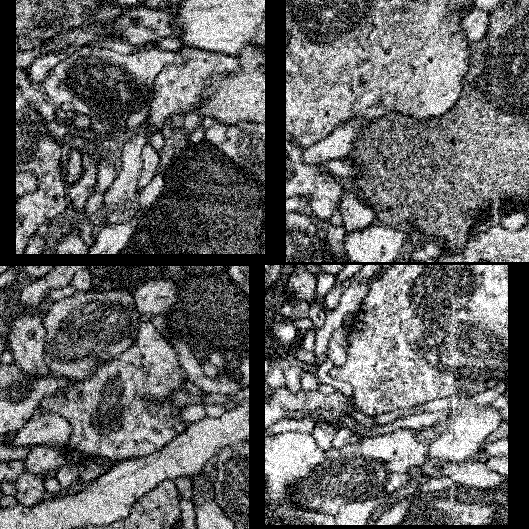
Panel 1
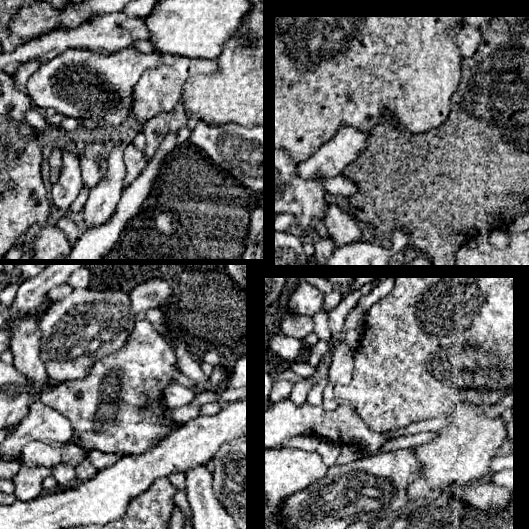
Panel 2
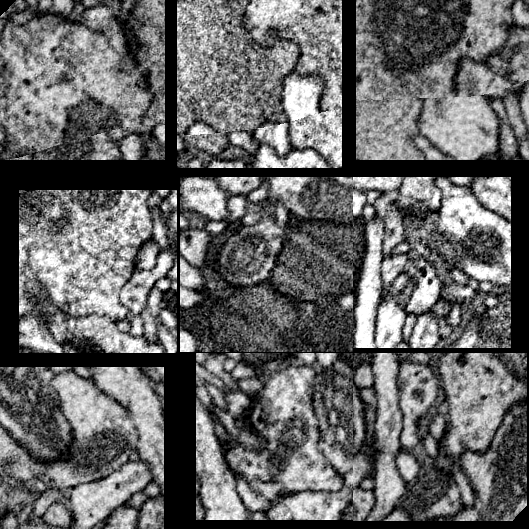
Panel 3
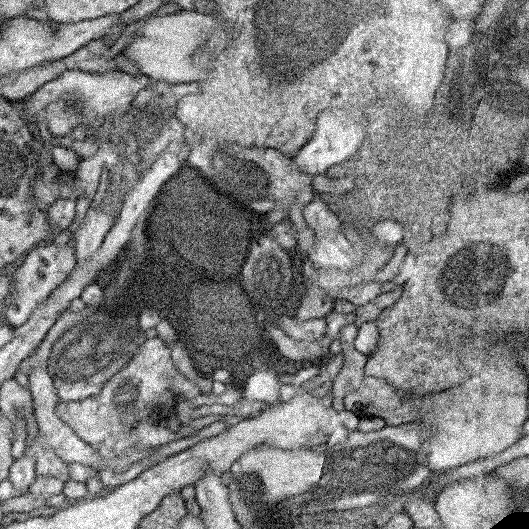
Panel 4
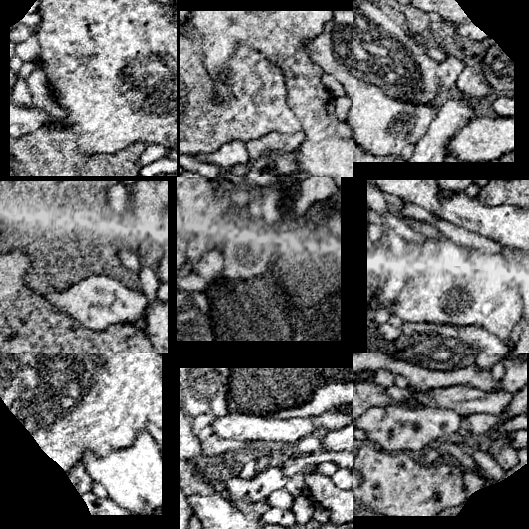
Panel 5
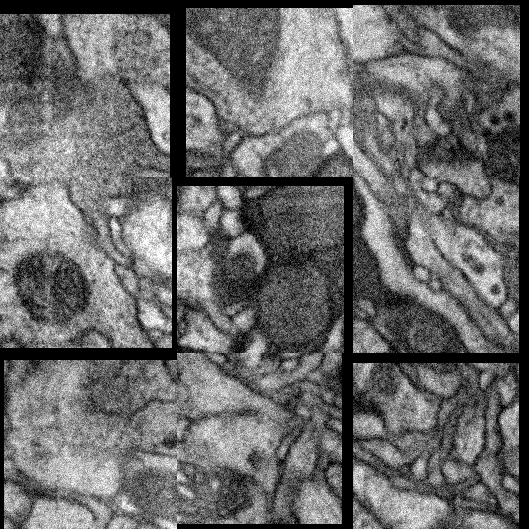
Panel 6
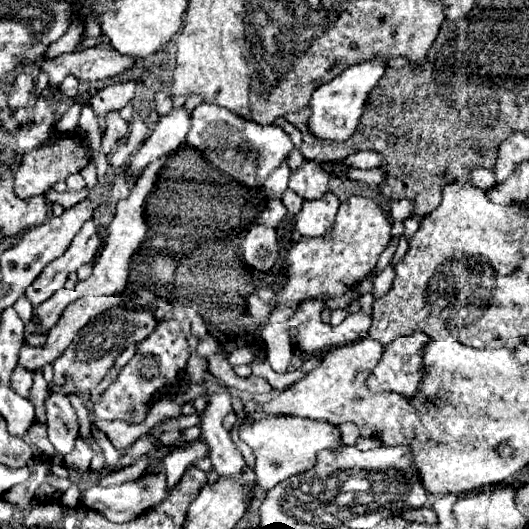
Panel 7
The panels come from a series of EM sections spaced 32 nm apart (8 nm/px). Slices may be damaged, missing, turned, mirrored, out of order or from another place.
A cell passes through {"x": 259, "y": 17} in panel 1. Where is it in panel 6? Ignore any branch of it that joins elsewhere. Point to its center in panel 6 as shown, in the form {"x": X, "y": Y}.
{"x": 358, "y": 30}

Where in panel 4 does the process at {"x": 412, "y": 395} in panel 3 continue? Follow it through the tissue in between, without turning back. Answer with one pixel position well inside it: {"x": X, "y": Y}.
{"x": 45, "y": 268}

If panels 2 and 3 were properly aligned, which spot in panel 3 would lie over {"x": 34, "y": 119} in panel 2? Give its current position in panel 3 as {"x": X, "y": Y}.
{"x": 493, "y": 302}

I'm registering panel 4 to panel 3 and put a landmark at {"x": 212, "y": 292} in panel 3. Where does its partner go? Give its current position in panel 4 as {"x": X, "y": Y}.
{"x": 271, "y": 326}

